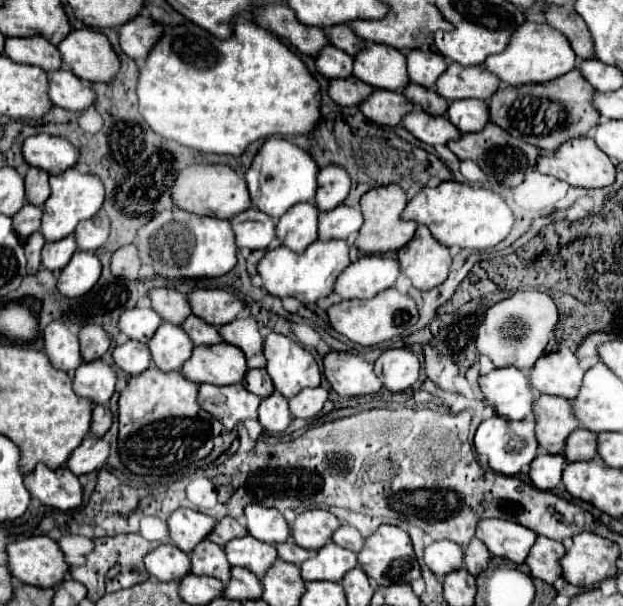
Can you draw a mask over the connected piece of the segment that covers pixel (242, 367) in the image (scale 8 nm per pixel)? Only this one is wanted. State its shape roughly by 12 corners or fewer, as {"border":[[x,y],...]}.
{"border":[[229,343],[195,347],[187,379],[237,385],[245,353]]}

